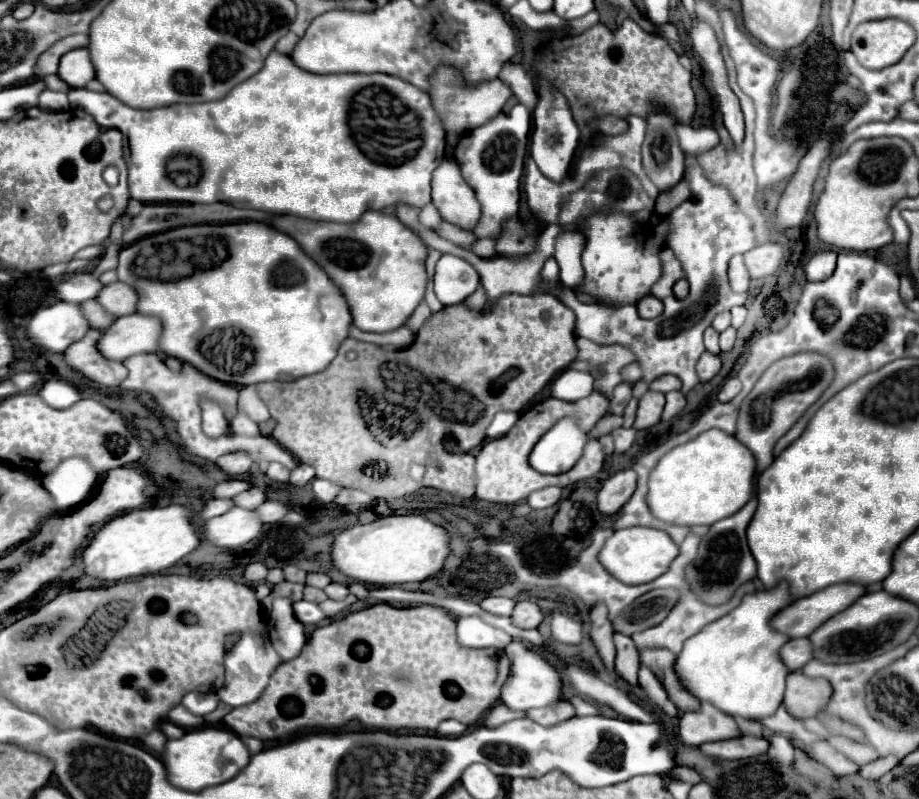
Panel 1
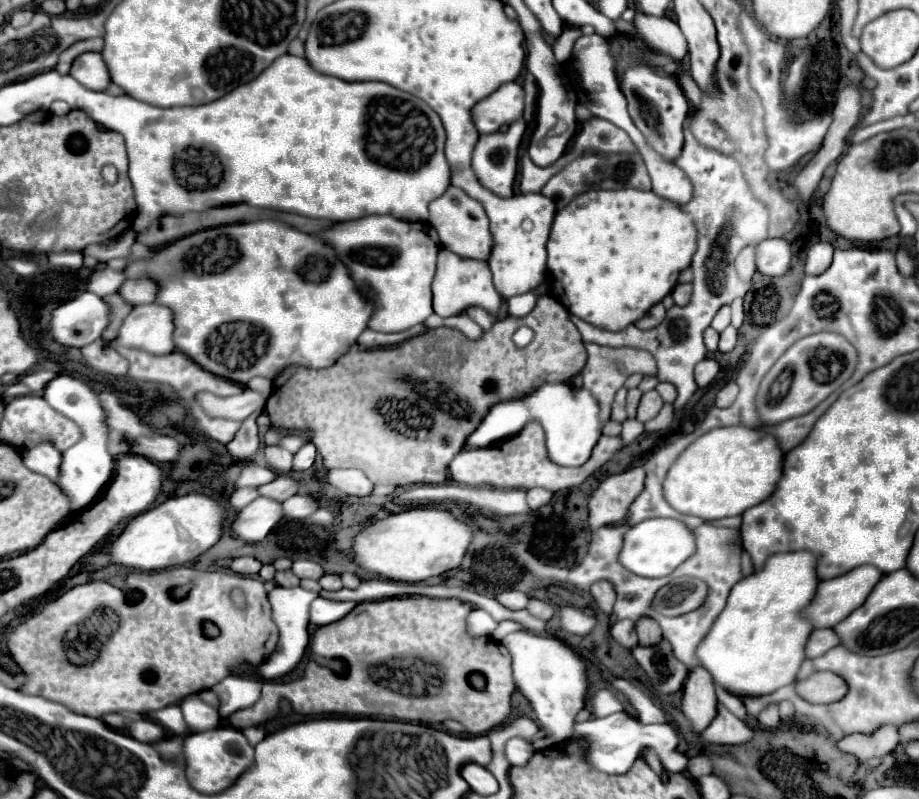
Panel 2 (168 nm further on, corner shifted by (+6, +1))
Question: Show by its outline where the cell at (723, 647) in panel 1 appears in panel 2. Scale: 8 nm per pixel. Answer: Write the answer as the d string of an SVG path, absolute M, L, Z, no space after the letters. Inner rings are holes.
M806 551L776 553L766 561L762 571L738 581L730 591L724 611L712 625L712 631L708 631L708 635L700 641L700 647L696 647L700 667L712 675L714 685L736 697L762 697L784 685L792 685L796 681L800 663L804 661L804 643L812 633L812 625L800 617L800 611L812 601L816 585L816 559Z

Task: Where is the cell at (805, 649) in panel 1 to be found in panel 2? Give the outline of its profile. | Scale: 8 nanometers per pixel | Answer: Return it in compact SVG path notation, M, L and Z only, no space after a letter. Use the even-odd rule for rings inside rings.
M814 629L812 635L808 637L808 643L804 645L806 659L816 659L836 645L838 645L838 637L832 629Z

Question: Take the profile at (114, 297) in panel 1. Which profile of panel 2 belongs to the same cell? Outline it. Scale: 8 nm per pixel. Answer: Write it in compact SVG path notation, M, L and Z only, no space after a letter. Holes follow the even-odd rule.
M128 279L120 285L118 295L130 305L144 305L156 299L158 285L152 279Z

